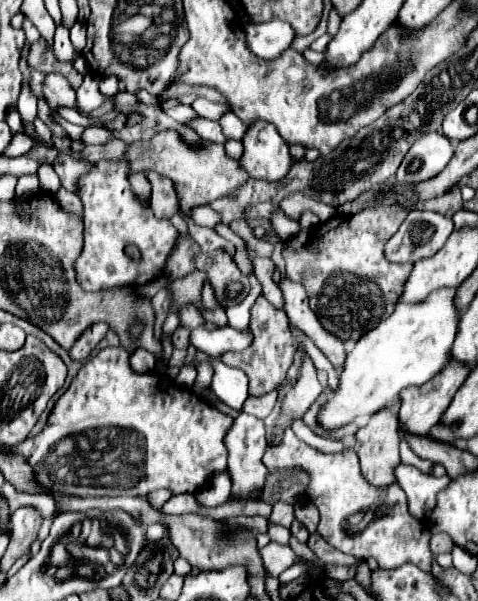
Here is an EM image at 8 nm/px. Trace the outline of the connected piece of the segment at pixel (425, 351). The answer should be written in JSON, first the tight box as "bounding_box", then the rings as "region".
{"bounding_box":[316,289,458,431],"region":[[[438,289],[438,293],[422,305],[396,305],[386,321],[358,339],[356,347],[346,355],[338,387],[316,415],[316,421],[324,431],[340,429],[360,415],[376,413],[394,403],[402,389],[422,385],[442,371],[450,359],[450,347],[458,325],[454,293],[456,289]]]}

